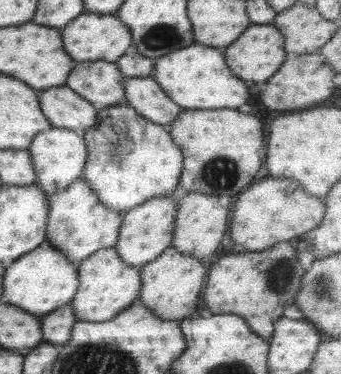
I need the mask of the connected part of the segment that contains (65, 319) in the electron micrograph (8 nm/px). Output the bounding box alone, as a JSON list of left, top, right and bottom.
[42,303,78,346]

